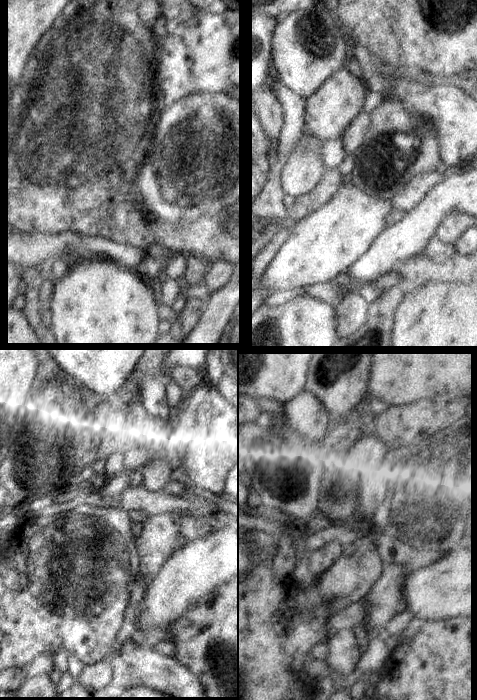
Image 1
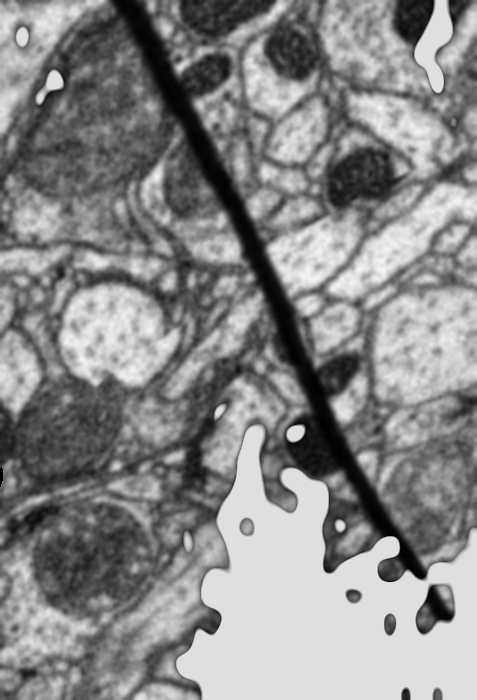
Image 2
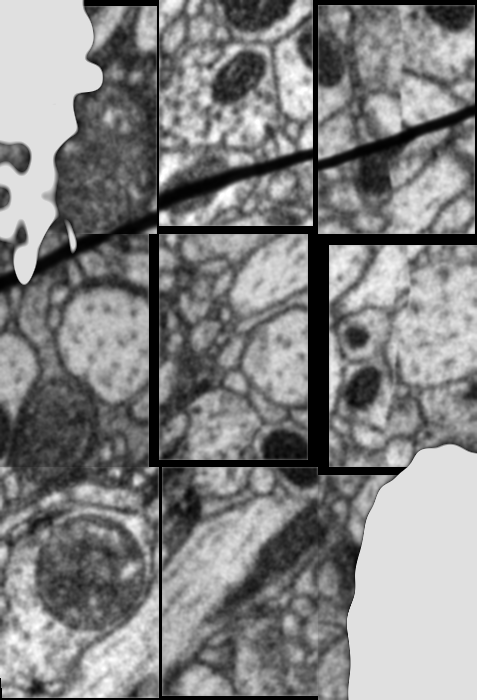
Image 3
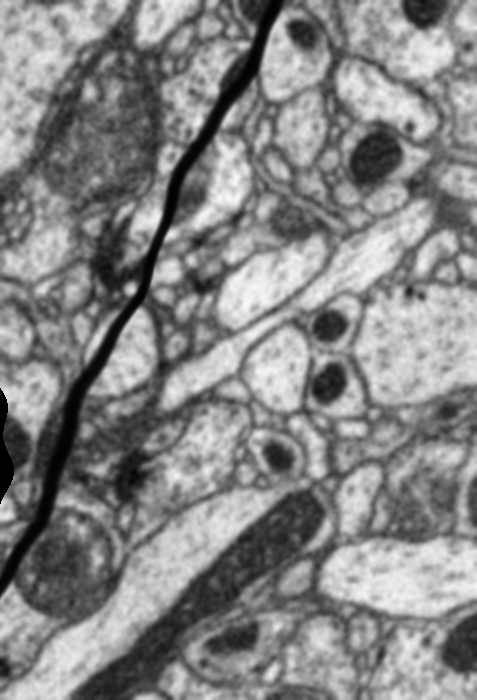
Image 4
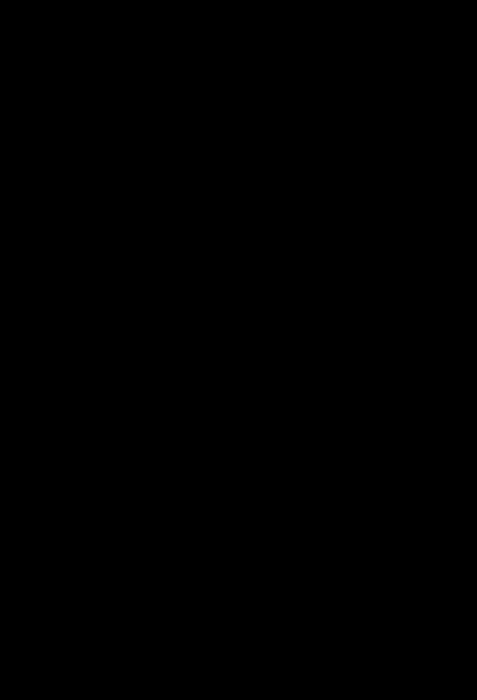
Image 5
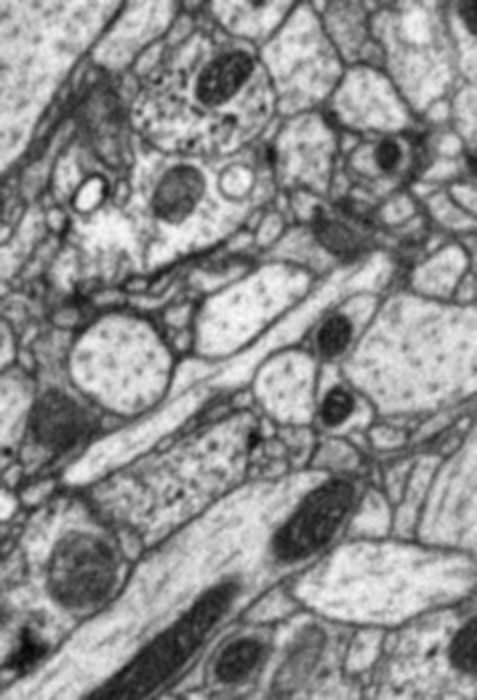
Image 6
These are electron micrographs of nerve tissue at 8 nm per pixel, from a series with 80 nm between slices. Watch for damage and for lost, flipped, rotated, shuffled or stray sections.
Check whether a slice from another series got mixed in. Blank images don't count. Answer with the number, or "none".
none

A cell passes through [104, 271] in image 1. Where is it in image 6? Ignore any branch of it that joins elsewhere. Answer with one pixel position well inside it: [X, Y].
[120, 362]

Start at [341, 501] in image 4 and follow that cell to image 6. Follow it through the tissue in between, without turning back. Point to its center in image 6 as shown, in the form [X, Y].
[372, 521]

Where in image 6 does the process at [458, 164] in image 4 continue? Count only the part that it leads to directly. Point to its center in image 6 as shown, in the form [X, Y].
[475, 199]

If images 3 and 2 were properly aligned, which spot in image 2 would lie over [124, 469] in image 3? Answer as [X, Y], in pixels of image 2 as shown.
[133, 457]

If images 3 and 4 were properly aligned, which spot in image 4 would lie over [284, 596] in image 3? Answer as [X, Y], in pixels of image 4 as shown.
[256, 591]

